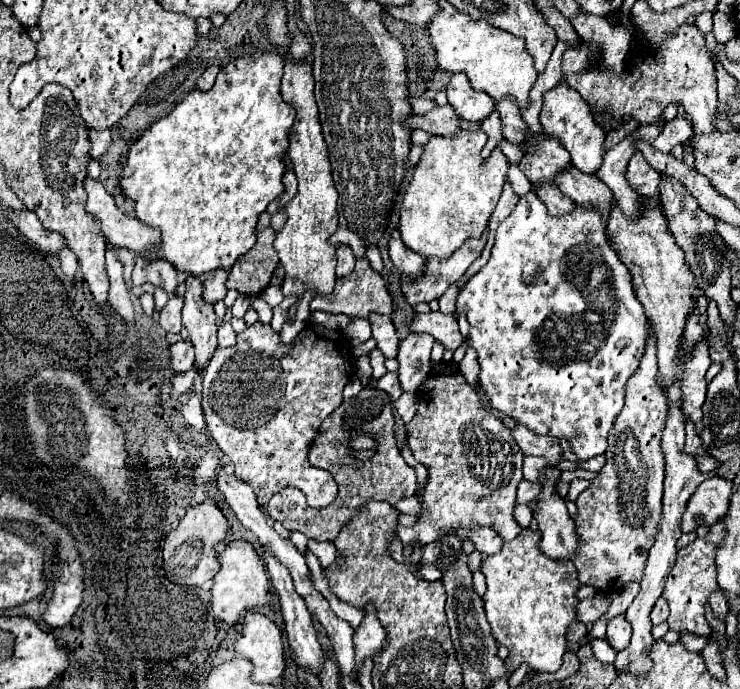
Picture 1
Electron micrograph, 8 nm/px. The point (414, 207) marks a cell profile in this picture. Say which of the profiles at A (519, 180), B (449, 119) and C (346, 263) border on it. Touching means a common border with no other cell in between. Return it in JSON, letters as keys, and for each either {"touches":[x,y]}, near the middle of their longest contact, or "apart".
{"A":{"touches":[507,171]},"B":{"touches":[447,136]},"C":"apart"}

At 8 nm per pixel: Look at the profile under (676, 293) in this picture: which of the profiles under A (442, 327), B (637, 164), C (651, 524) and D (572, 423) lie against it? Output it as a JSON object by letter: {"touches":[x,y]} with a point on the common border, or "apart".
{"A":"apart","B":{"touches":[650,197]},"C":{"touches":[656,357]},"D":{"touches":[632,283]}}

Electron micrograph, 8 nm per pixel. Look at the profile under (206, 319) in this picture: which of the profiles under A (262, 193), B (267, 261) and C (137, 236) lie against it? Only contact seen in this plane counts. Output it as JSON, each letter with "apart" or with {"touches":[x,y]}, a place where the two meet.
{"A":{"touches":[195,275]},"B":"apart","C":"apart"}

